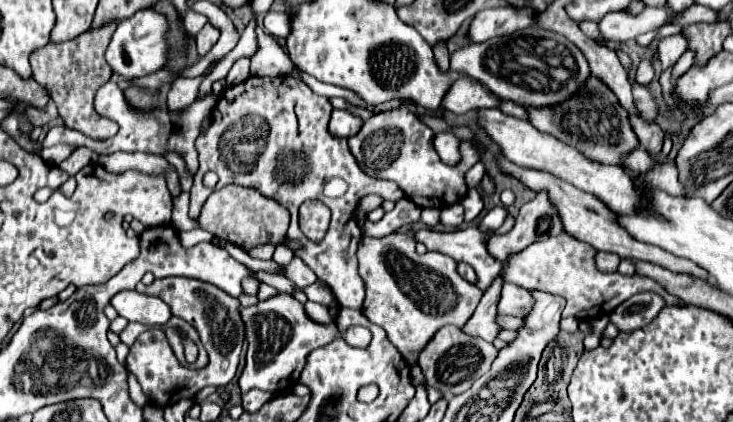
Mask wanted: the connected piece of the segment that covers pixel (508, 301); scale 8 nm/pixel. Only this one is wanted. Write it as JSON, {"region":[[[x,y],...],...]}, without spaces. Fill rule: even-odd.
{"region":[[[506,283],[502,287],[502,299],[500,299],[500,313],[502,315],[512,315],[512,317],[526,317],[530,313],[530,307],[534,305],[534,299],[530,295],[530,291],[514,285],[514,283]]]}

